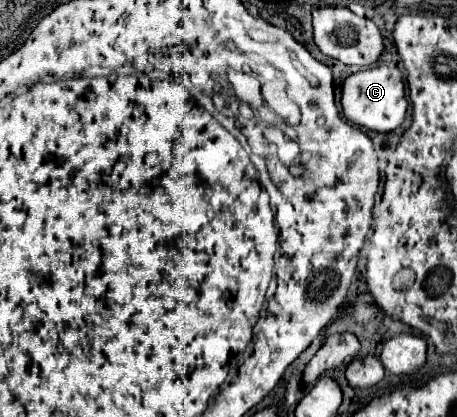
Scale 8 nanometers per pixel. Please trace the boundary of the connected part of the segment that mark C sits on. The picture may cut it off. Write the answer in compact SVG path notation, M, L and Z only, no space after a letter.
M376 66L370 70L360 70L350 74L342 84L342 110L344 110L344 116L356 126L362 126L374 132L396 130L404 122L408 112L402 72L396 66Z

